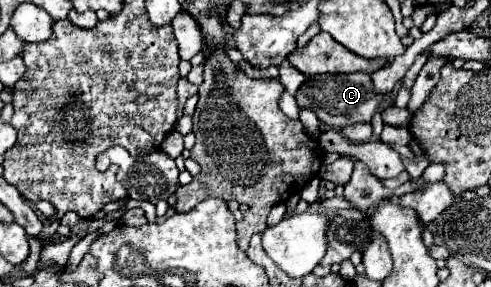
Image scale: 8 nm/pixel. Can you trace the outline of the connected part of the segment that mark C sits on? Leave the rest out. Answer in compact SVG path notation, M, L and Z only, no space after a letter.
M348 73L348 75L308 75L298 93L296 101L300 109L310 109L318 115L318 119L332 127L332 129L344 129L346 125L354 123L366 123L372 119L376 109L380 107L384 97L376 97L372 93L372 81L368 73Z

